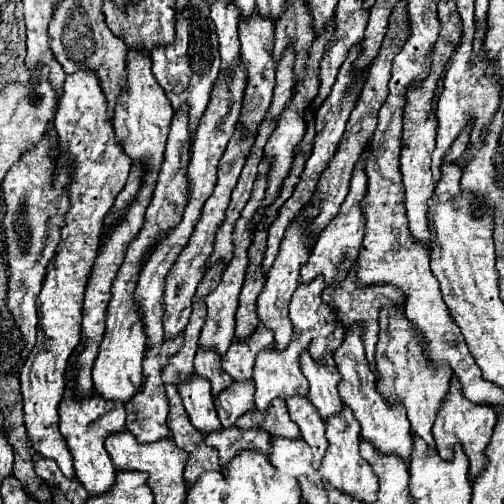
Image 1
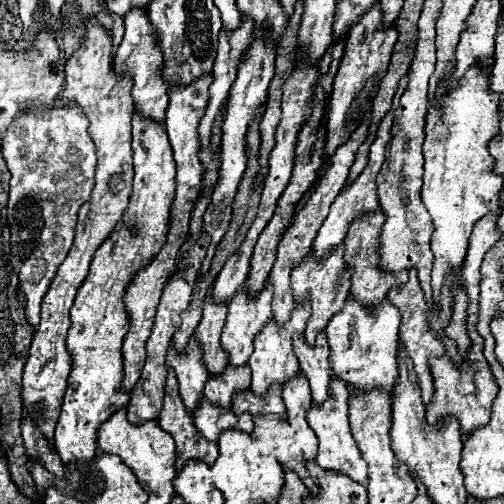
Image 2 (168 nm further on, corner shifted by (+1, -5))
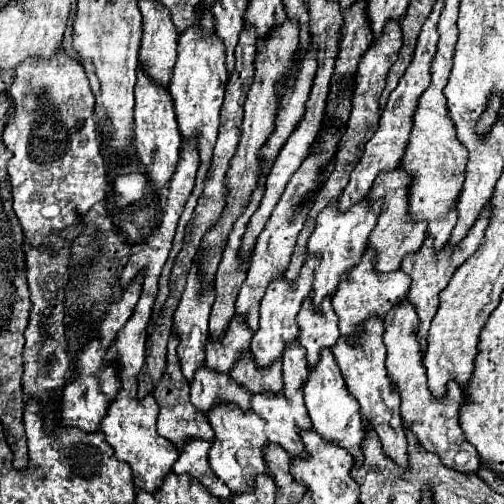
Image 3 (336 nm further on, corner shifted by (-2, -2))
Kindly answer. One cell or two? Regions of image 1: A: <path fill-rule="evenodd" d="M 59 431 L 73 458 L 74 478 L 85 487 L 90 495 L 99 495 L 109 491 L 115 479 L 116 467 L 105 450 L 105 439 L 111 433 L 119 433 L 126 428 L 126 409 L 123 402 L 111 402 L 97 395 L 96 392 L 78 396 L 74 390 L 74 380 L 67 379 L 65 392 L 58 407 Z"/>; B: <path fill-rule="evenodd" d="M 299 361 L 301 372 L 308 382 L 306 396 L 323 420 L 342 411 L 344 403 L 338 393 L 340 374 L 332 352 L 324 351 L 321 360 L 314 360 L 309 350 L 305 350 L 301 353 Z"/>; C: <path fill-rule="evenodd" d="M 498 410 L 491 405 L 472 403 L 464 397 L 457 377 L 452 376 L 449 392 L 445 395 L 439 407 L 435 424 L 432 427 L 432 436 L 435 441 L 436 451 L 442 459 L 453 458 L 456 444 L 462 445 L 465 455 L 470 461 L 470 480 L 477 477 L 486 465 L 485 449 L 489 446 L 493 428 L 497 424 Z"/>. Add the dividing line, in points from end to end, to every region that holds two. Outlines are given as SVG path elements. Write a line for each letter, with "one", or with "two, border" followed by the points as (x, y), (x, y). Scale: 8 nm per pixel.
A: one
B: one
C: one

